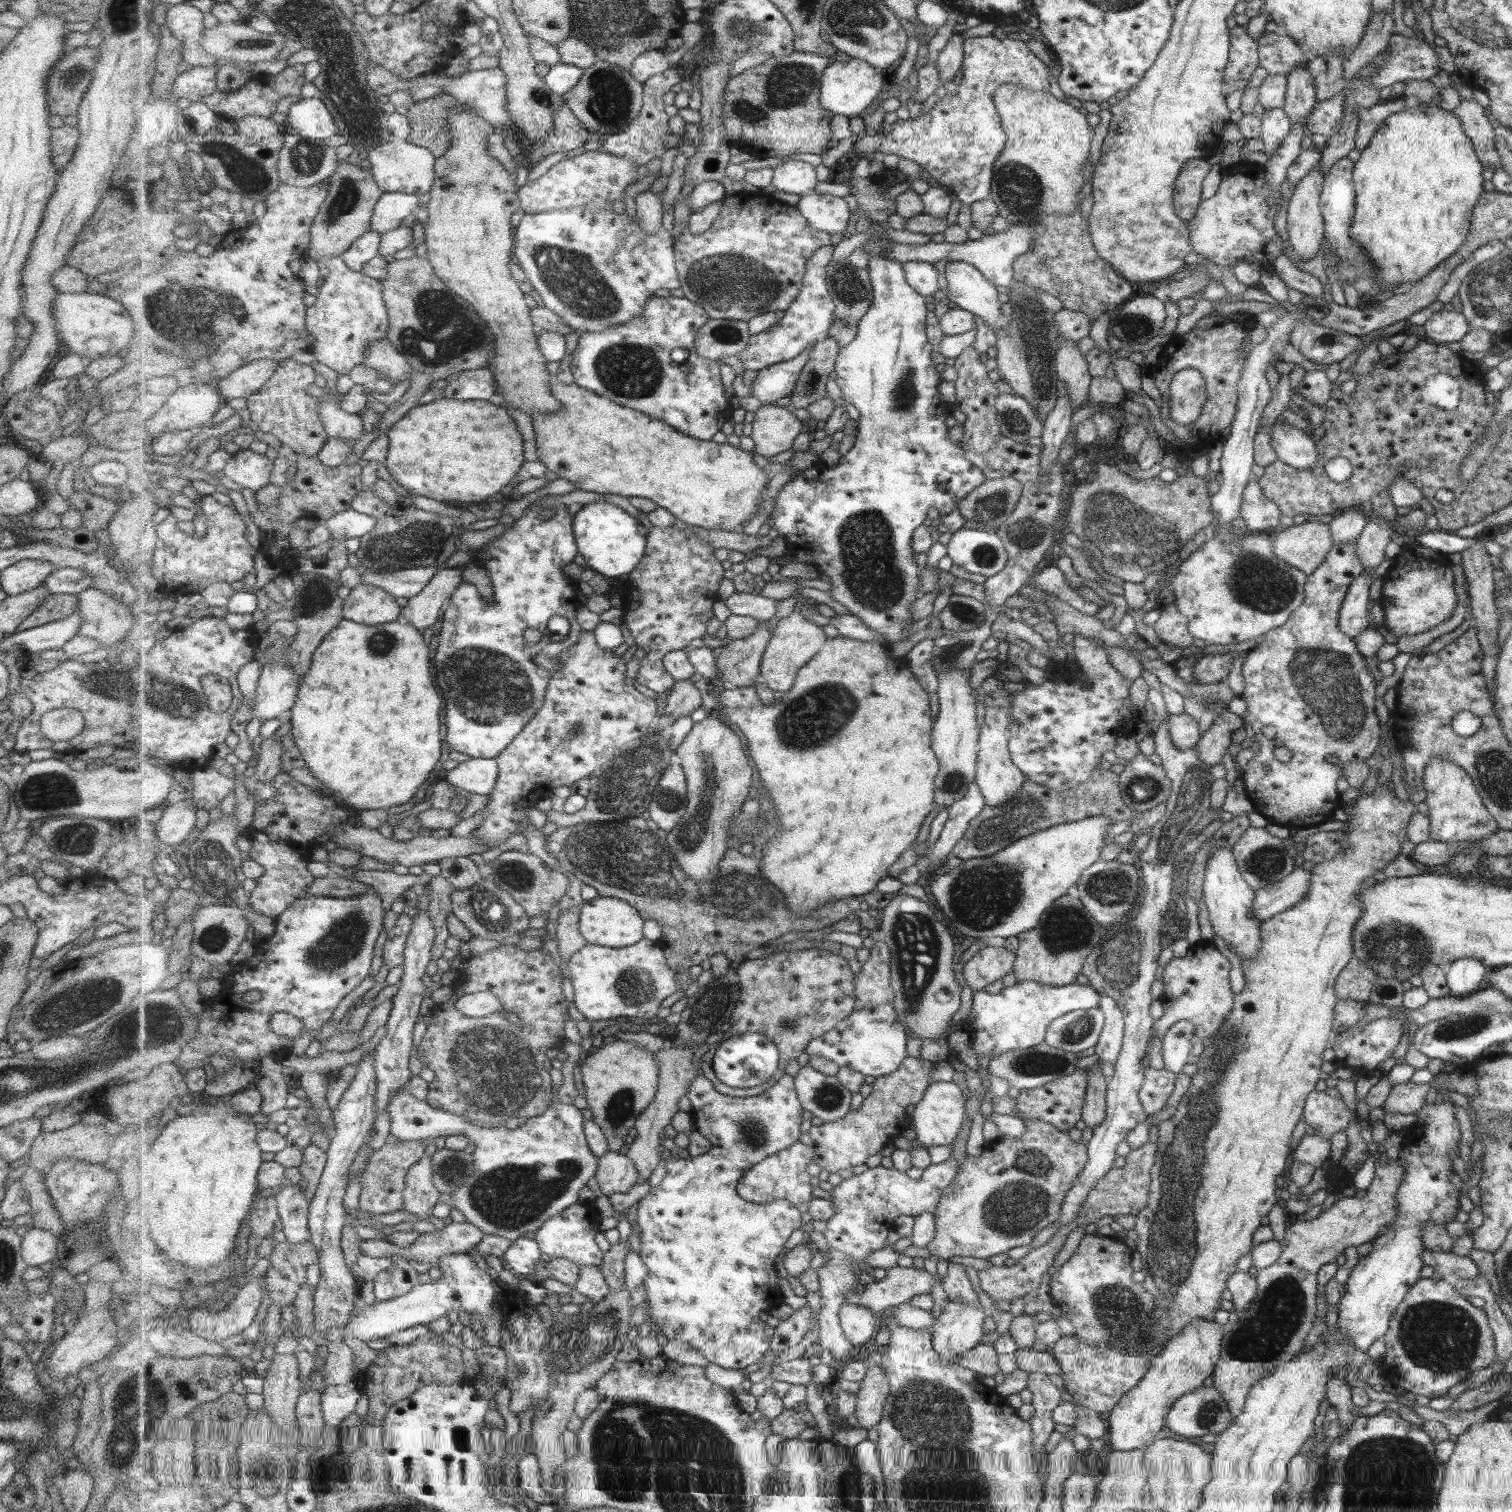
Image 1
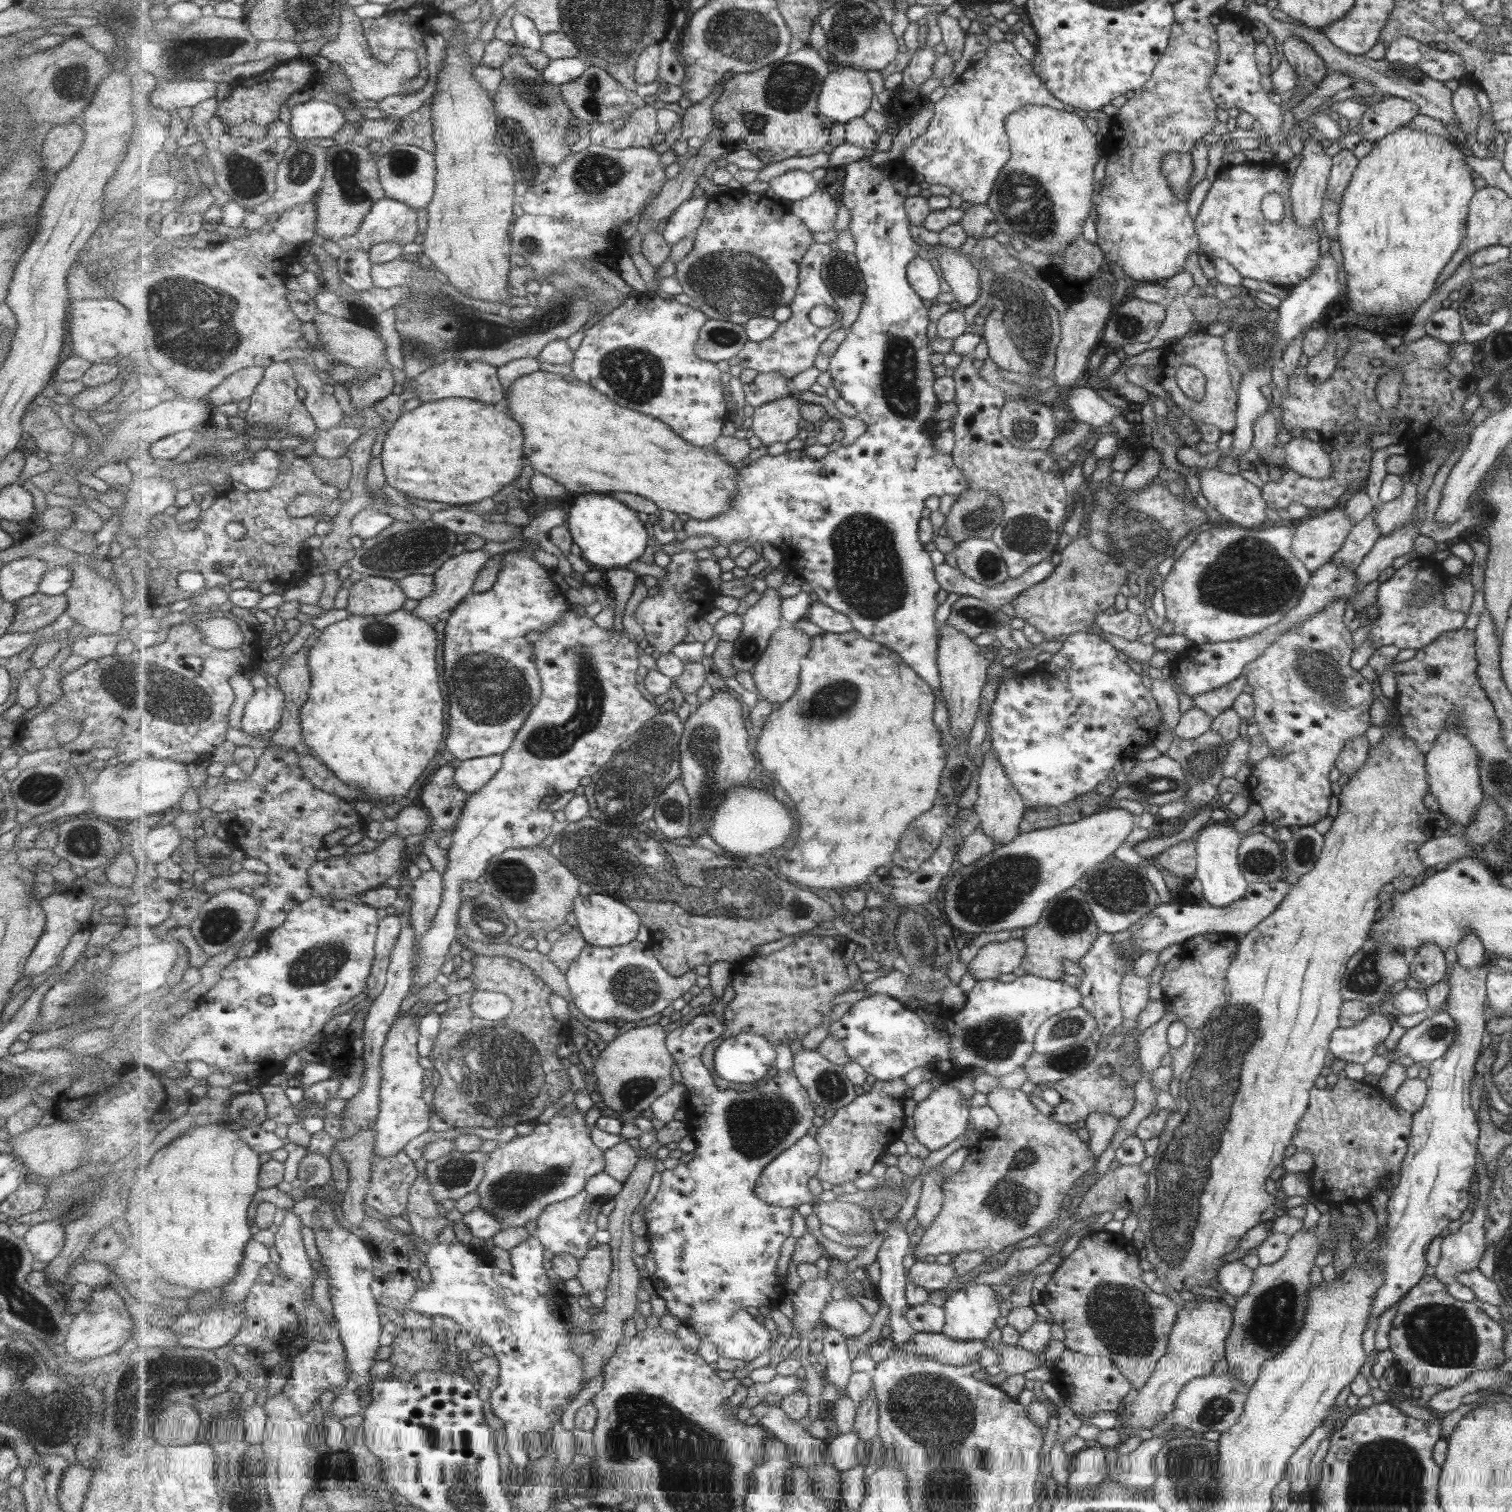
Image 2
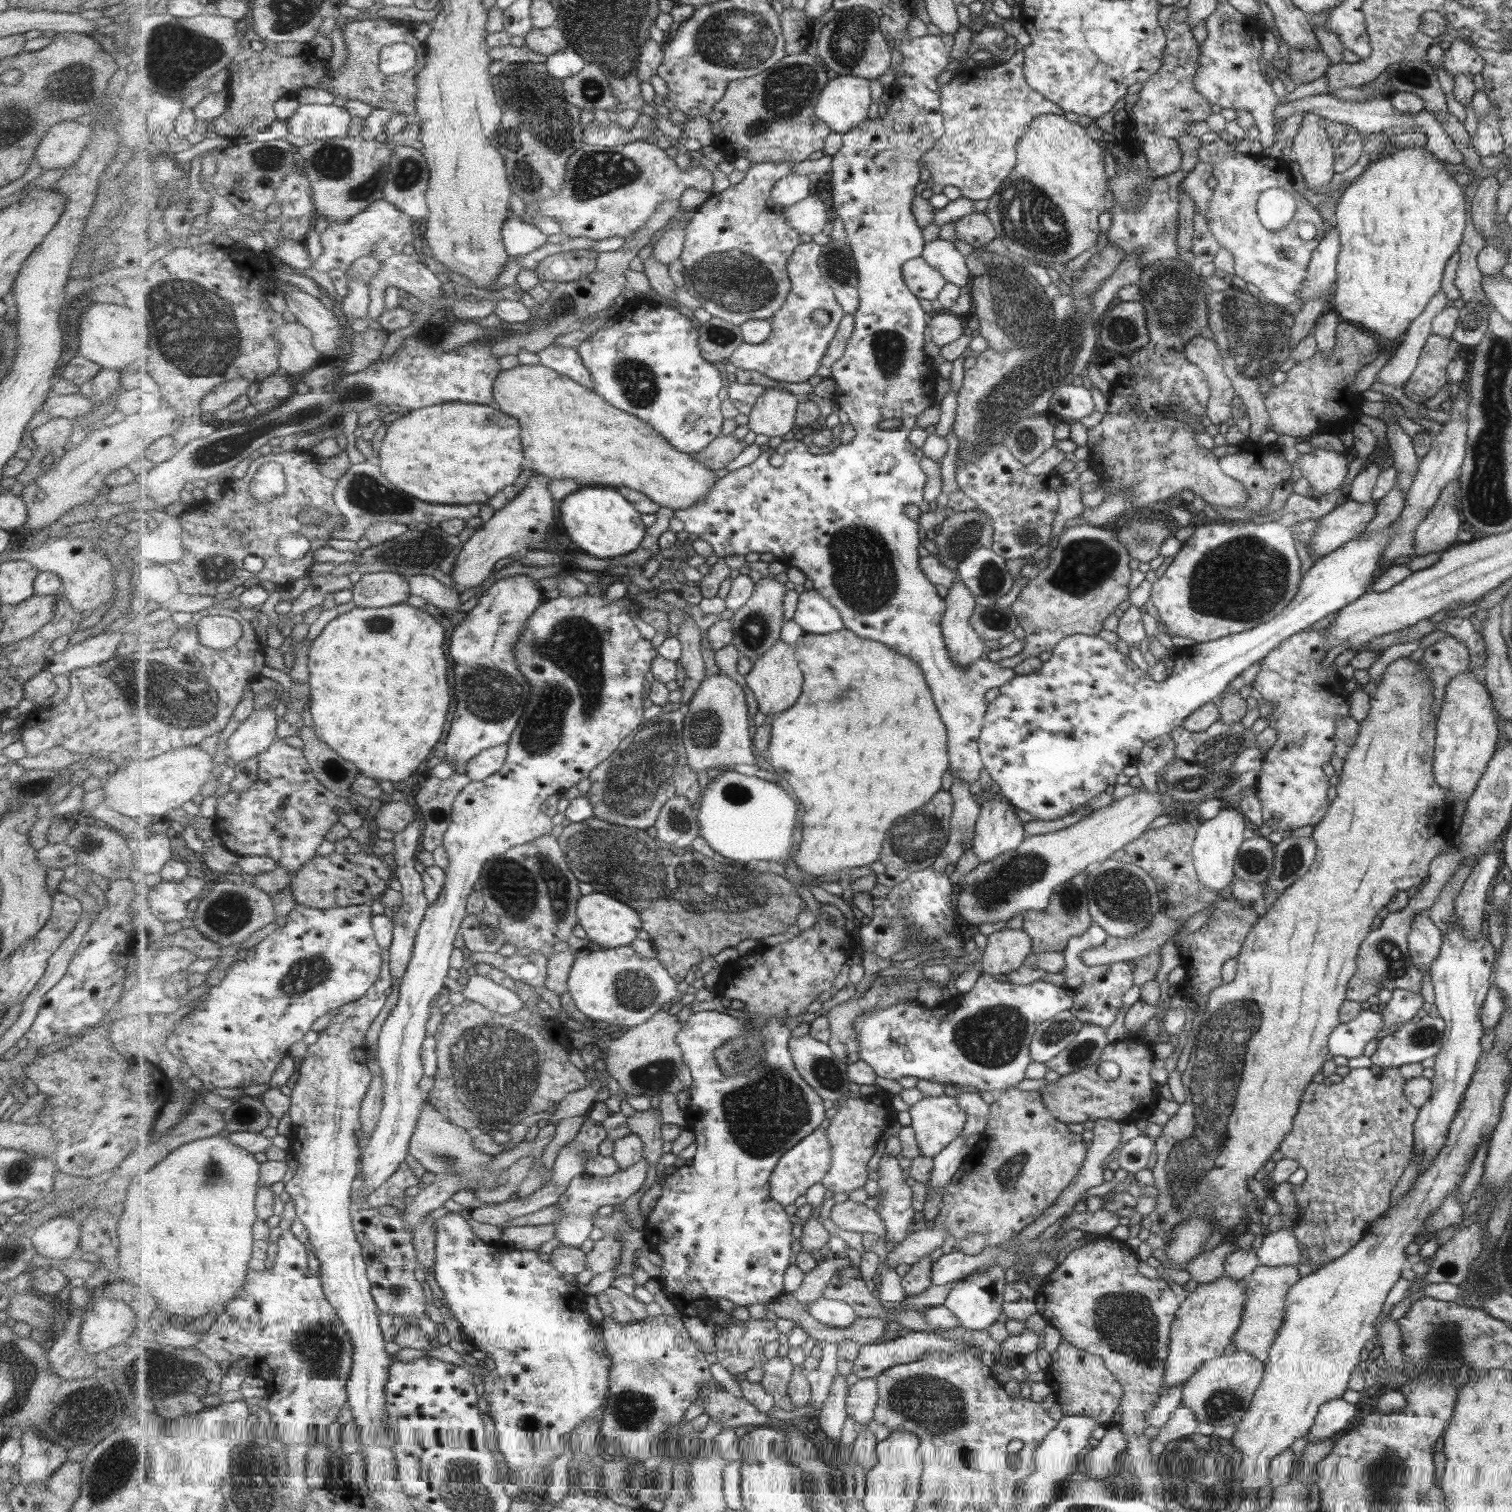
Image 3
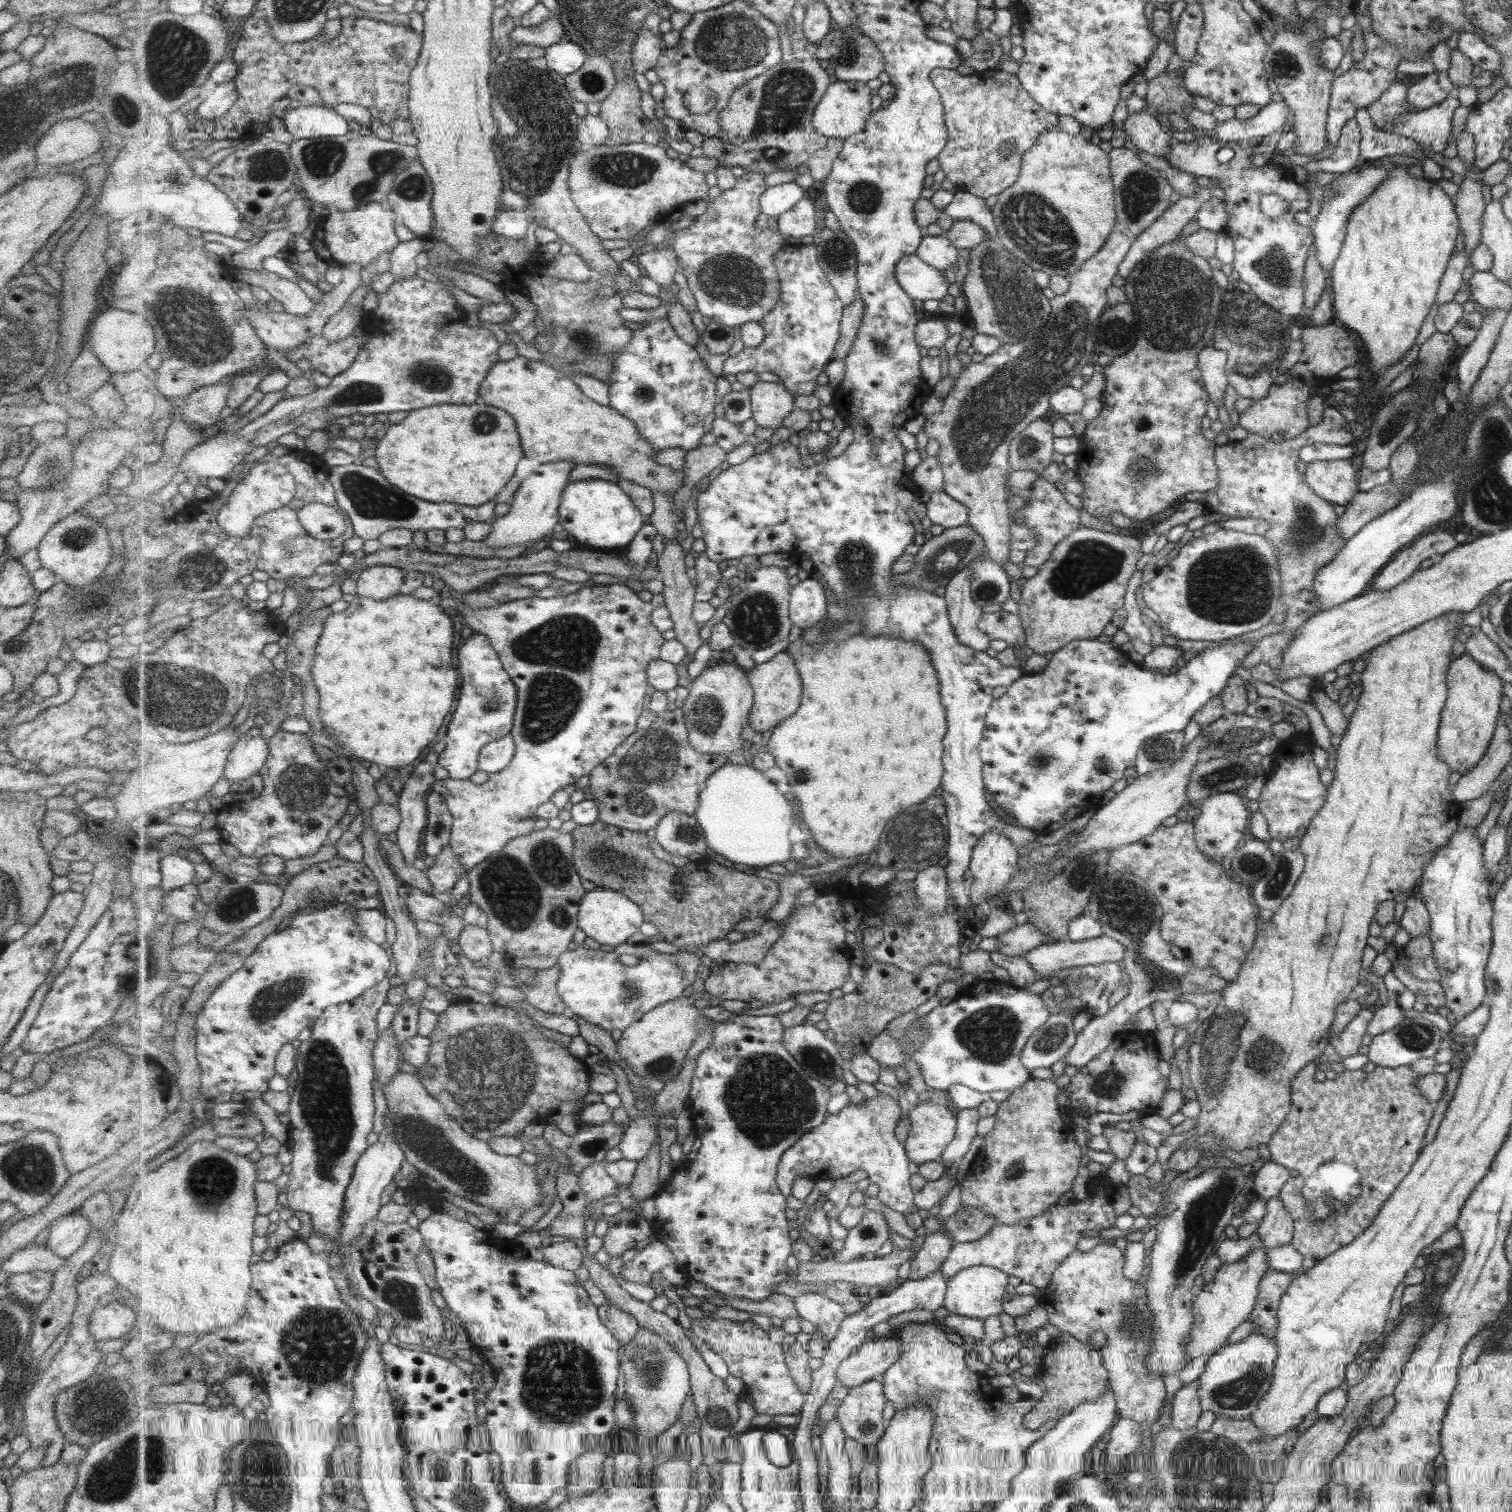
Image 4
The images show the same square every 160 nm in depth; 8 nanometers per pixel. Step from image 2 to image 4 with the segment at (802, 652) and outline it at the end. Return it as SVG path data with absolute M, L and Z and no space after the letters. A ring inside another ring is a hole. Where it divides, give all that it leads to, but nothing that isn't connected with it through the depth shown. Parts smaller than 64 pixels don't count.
M779 652L769 661L755 665L749 673L750 681L756 690L756 698L750 716L750 726L755 732L767 732L777 728L784 720L797 714L802 705L804 682L794 658L786 652Z

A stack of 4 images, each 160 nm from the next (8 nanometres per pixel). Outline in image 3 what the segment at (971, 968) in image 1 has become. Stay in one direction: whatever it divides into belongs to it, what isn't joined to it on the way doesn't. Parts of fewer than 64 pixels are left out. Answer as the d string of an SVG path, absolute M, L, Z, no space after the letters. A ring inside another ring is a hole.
M1000 929L986 936L986 946L978 962L981 973L1006 975L1022 965L1031 953L1032 942L1021 929Z

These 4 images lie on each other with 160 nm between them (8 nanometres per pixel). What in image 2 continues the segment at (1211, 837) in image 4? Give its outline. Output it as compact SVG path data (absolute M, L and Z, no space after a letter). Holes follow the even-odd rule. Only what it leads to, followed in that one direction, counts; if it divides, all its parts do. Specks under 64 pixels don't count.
M1213 824L1202 827L1193 836L1196 849L1196 878L1202 886L1202 896L1206 903L1214 907L1227 906L1247 892L1248 882L1237 866L1237 846L1240 846L1243 836L1229 824Z

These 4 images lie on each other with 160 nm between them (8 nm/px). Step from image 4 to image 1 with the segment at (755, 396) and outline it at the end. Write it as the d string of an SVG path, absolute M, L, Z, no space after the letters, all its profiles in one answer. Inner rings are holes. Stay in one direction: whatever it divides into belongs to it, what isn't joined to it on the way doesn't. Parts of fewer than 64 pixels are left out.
M762 404L756 410L753 420L753 451L764 458L781 454L793 448L793 442L801 434L801 428L801 420L793 414L790 407Z

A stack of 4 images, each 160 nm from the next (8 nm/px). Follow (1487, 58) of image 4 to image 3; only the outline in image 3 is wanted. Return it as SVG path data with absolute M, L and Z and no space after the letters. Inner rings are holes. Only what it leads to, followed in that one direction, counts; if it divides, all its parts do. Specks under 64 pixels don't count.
M1463 38L1453 39L1453 45L1442 52L1437 60L1443 62L1439 67L1452 76L1457 74L1474 75L1481 73L1483 69L1481 56Z

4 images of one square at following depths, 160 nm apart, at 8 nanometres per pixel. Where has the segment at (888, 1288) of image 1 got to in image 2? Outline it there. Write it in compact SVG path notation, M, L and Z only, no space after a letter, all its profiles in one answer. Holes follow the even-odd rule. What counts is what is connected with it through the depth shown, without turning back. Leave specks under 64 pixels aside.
M917 1260L913 1268L908 1271L908 1280L924 1286L931 1294L945 1288L955 1276L956 1270L950 1263L937 1264Z

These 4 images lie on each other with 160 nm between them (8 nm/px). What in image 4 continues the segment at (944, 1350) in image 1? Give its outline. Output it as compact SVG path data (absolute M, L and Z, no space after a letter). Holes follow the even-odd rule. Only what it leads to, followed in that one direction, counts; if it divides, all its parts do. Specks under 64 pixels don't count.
M968 1266L946 1280L946 1291L942 1304L950 1314L983 1320L998 1315L1001 1310L1001 1296L1005 1294L1007 1274L992 1266Z

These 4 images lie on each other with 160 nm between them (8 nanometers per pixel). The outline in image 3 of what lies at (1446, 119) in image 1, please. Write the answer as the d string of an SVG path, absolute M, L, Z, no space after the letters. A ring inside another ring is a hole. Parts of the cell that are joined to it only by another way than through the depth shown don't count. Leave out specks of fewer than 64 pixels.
M1424 146L1397 148L1397 151L1391 155L1385 155L1369 164L1367 169L1364 169L1343 191L1336 205L1332 223L1340 232L1340 252L1336 258L1336 277L1328 305L1334 308L1334 312L1339 314L1341 320L1353 322L1361 329L1370 330L1371 333L1376 334L1377 337L1381 336L1387 342L1397 340L1401 334L1406 333L1408 326L1424 312L1432 296L1440 289L1439 281L1443 275L1445 262L1457 250L1457 244L1462 241L1465 217L1467 217L1467 211L1461 186L1453 182L1453 178L1445 172L1443 162L1435 160L1435 157Z

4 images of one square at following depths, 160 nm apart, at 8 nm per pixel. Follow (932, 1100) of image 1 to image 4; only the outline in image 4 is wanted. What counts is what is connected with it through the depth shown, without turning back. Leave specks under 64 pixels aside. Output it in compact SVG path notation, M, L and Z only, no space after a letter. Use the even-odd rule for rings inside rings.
M927 1100L909 1107L912 1127L906 1140L908 1157L916 1165L939 1161L949 1141L955 1136L952 1123L955 1109L947 1105L935 1105Z

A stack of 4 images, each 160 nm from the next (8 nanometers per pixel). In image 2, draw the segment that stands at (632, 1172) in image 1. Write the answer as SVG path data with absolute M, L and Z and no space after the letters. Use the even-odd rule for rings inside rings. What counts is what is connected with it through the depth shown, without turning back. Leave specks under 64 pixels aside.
M623 1141L609 1149L605 1156L608 1162L605 1175L625 1184L635 1167L640 1163L642 1153L640 1150L635 1150L631 1144Z

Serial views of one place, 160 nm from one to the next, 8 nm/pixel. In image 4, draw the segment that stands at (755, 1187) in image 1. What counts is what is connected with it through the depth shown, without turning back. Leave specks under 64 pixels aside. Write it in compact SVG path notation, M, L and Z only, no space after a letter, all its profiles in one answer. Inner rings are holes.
M879 1093L877 1097L863 1101L857 1105L847 1105L837 1114L828 1115L825 1122L816 1129L811 1130L802 1136L796 1145L784 1152L778 1166L778 1184L785 1196L791 1194L791 1188L796 1178L810 1178L818 1181L819 1179L841 1179L864 1170L870 1182L879 1186L880 1191L877 1195L879 1201L885 1206L897 1212L907 1212L911 1206L916 1206L916 1191L911 1188L911 1160L908 1157L906 1146L897 1136L896 1128L900 1123L901 1116L905 1108L895 1098L889 1094Z

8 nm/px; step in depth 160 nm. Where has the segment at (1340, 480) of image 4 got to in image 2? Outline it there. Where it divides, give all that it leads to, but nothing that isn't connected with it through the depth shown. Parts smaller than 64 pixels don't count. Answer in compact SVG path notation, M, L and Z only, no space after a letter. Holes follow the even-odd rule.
M1305 436L1293 437L1283 447L1283 466L1289 471L1314 480L1331 477L1331 460L1317 442L1307 440Z

